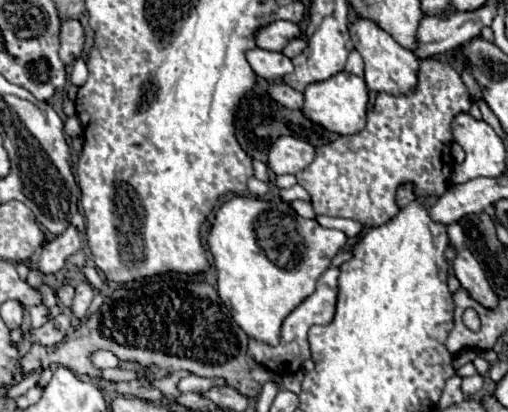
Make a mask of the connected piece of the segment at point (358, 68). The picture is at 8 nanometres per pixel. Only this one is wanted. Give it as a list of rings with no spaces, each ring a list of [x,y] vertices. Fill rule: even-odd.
[[[353,50],[347,58],[347,64],[345,64],[345,70],[351,72],[351,74],[357,74],[357,76],[363,76],[363,60],[361,60],[361,54],[357,50]]]

